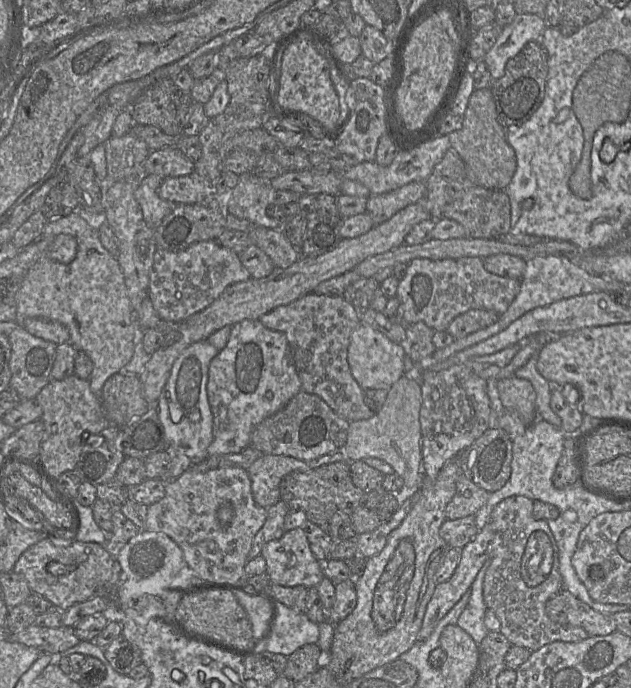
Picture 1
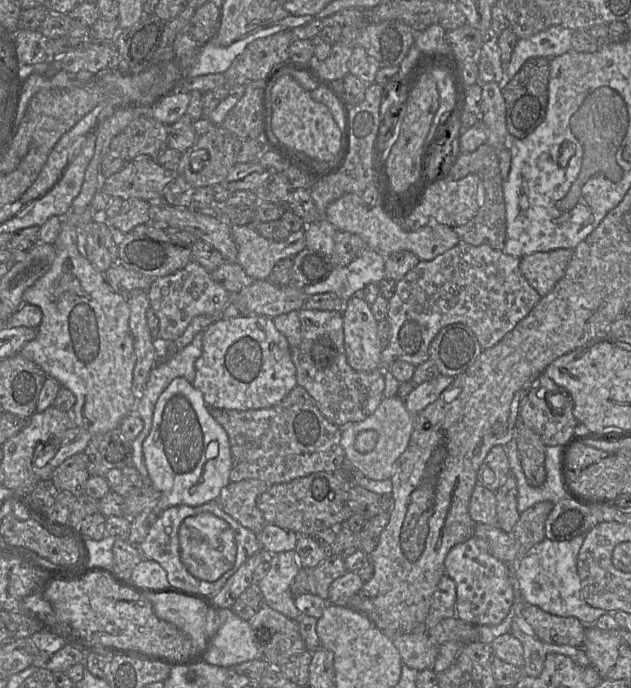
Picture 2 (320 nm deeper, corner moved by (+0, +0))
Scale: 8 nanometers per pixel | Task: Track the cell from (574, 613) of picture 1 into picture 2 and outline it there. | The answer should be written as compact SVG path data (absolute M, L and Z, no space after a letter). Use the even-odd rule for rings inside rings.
M526 605L521 616L539 640L554 645L580 647L587 626L575 617L550 614L538 606Z

